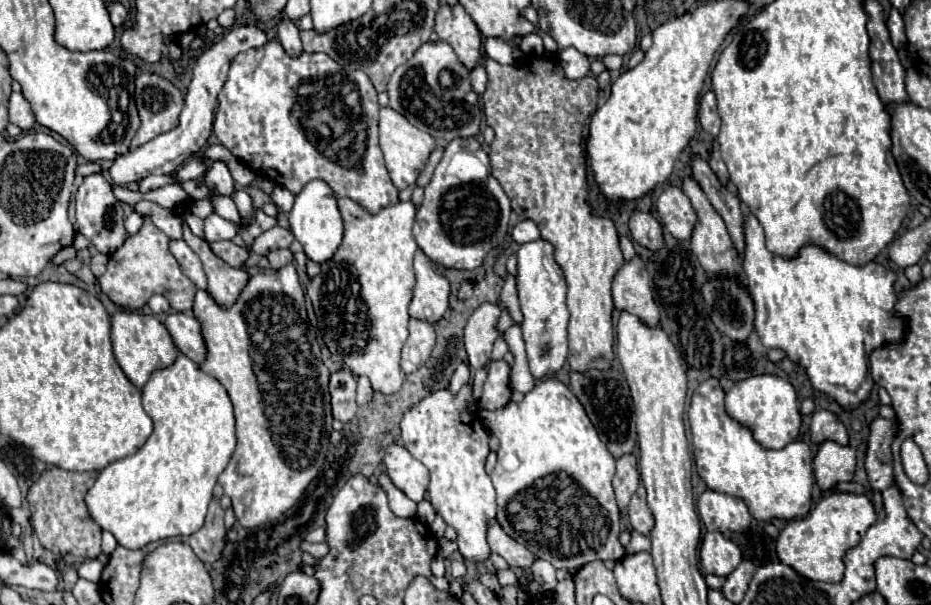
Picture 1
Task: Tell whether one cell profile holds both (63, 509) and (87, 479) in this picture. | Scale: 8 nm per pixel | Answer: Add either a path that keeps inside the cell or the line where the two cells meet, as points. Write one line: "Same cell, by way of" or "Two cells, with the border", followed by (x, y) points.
Same cell, by way of (62, 508)

